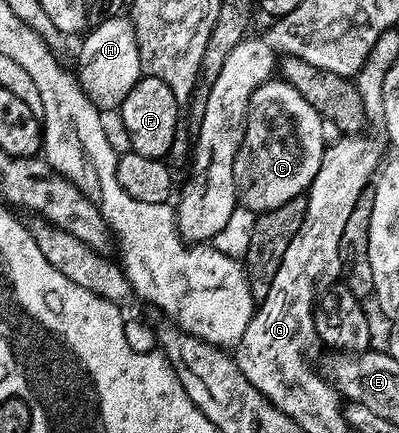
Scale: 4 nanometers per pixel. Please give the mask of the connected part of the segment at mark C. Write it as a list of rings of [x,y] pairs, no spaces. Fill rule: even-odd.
[[[269,79],[254,91],[248,104],[248,114],[244,124],[244,138],[234,159],[234,187],[236,200],[255,215],[270,211],[274,207],[282,207],[282,203],[290,203],[290,199],[307,194],[312,186],[314,175],[318,175],[318,167],[322,163],[326,143],[322,139],[322,123],[324,118],[292,85],[282,79]]]

